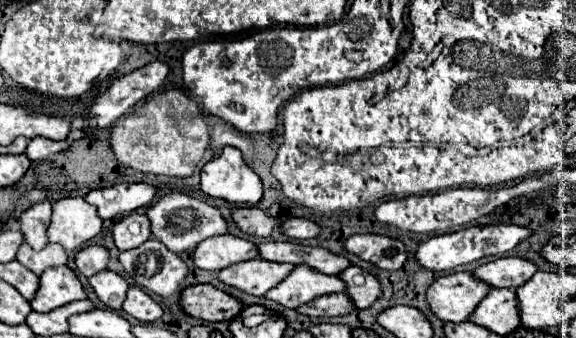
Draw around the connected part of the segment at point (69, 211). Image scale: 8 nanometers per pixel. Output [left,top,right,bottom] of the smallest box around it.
[48,197,102,251]

